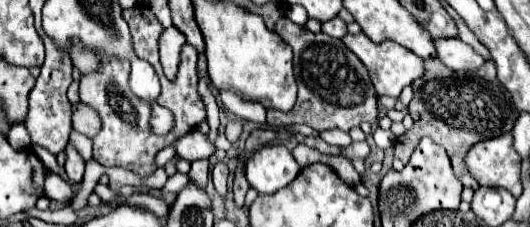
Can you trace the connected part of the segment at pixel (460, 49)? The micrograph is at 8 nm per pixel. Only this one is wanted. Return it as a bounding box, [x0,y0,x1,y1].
[433,37,485,71]

